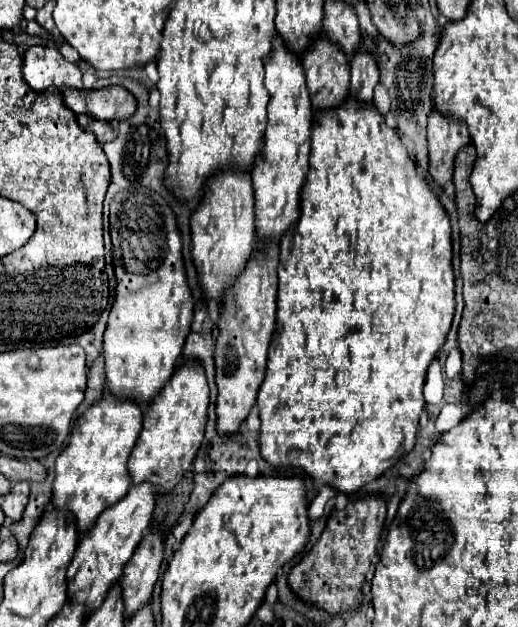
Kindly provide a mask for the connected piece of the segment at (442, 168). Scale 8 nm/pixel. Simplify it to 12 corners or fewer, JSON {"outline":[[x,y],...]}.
{"outline":[[429,114],[429,174],[453,178],[457,152],[471,142],[463,122]]}

